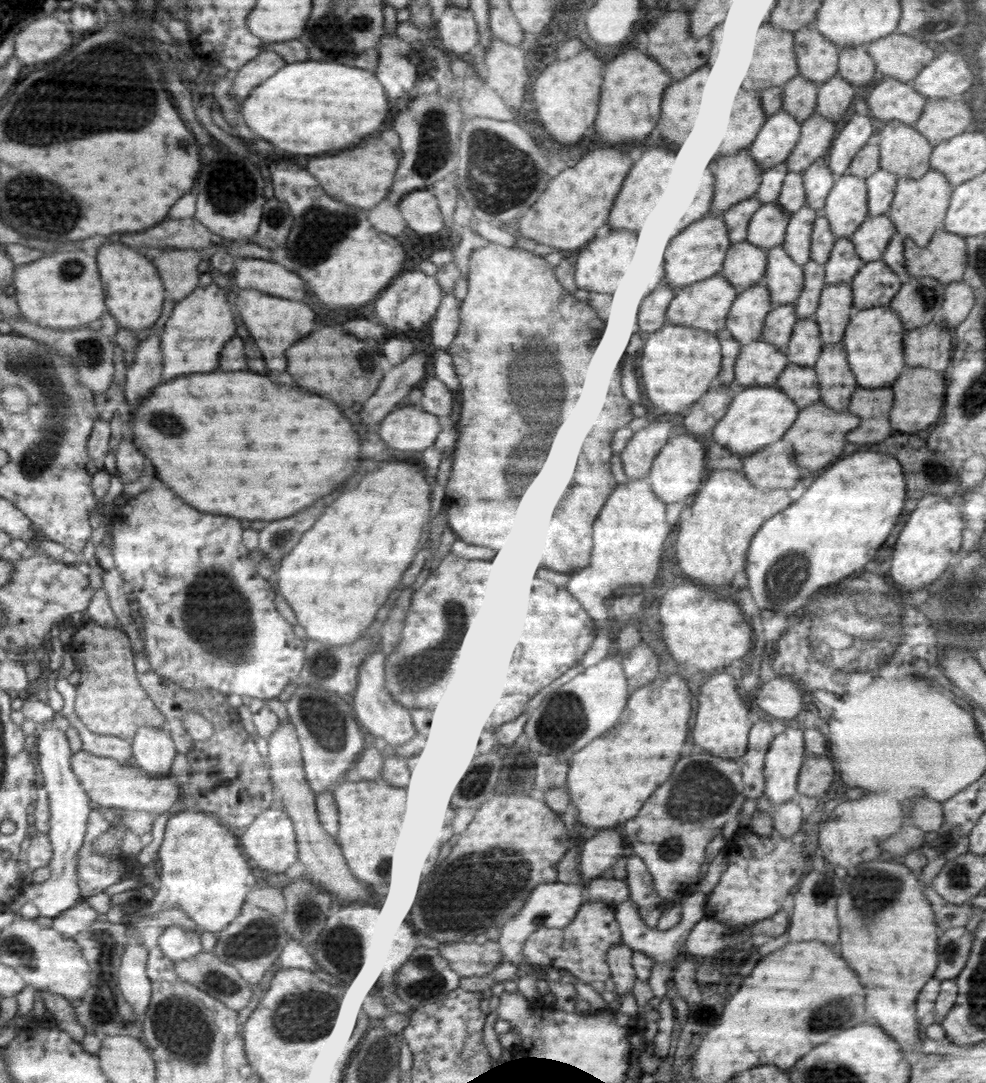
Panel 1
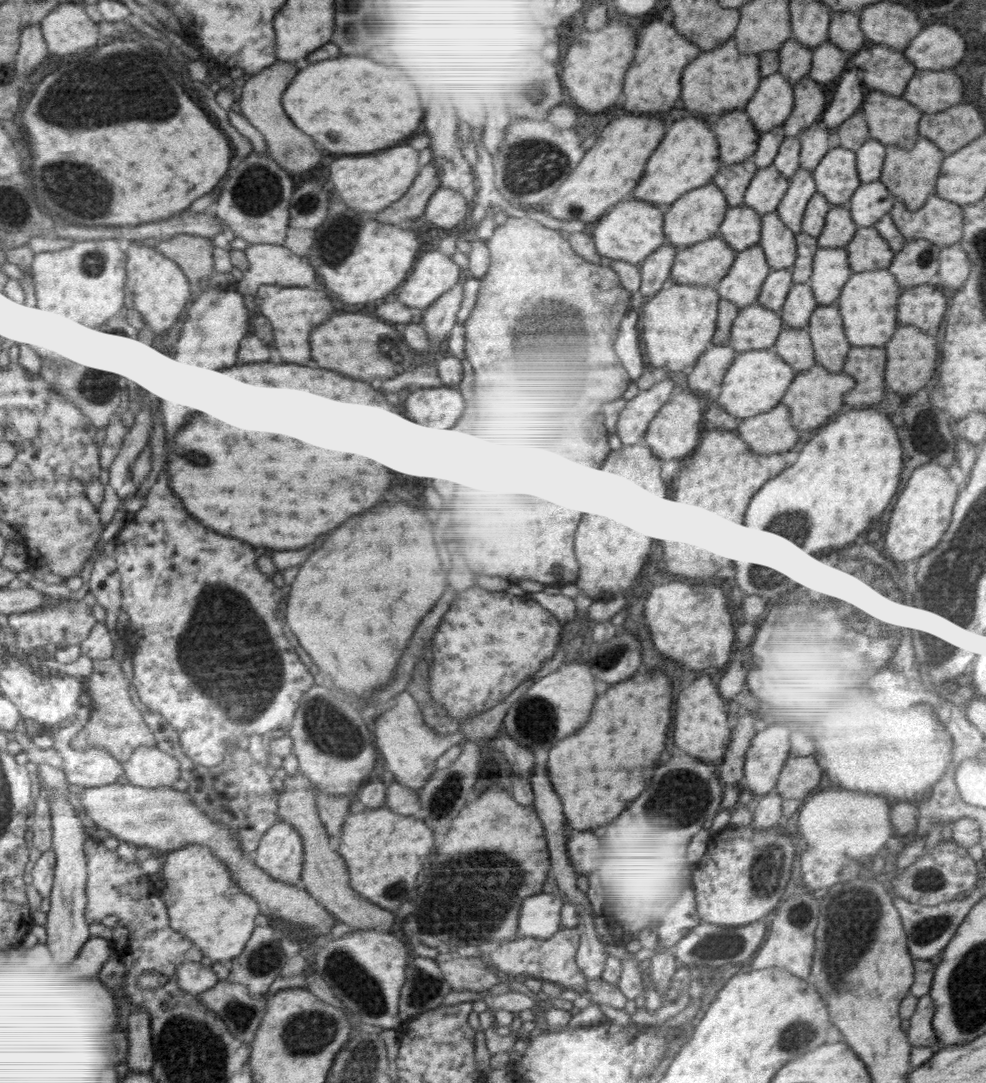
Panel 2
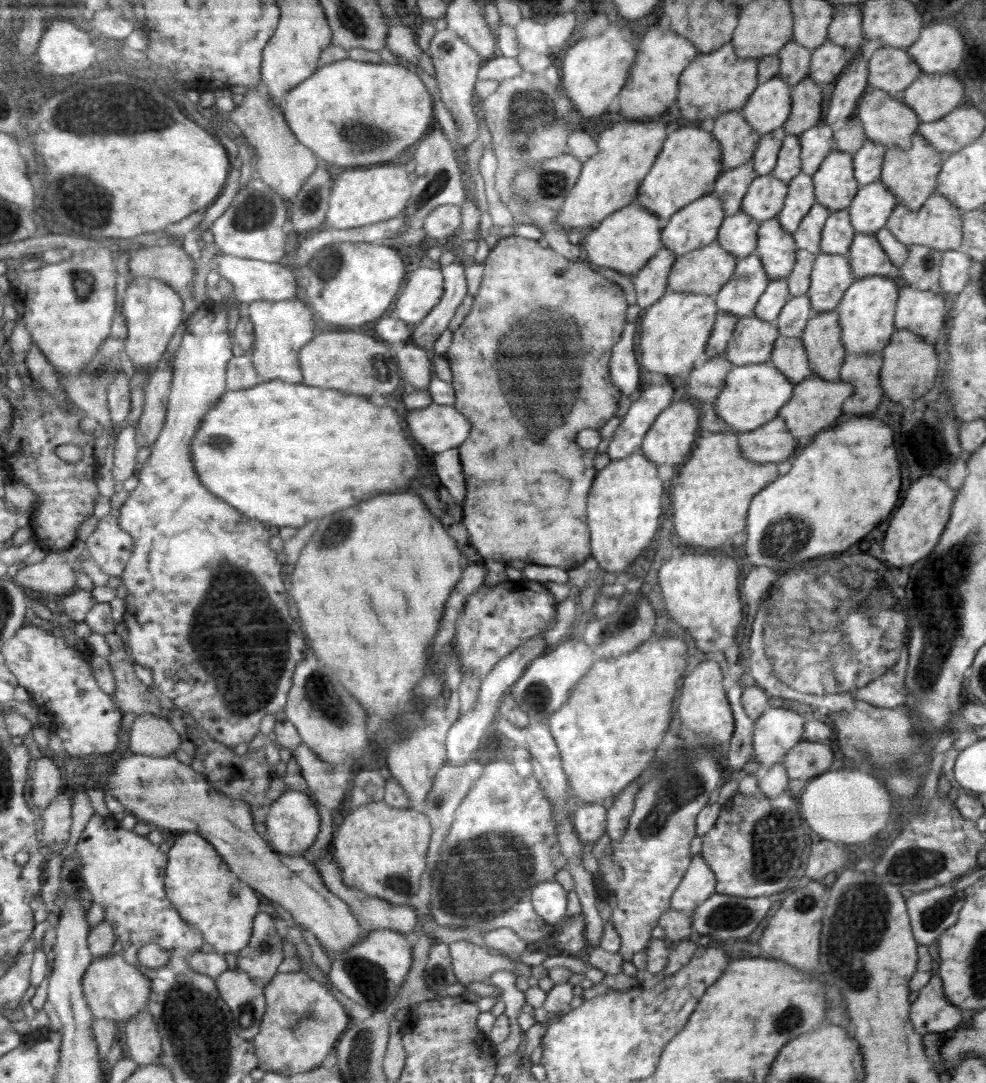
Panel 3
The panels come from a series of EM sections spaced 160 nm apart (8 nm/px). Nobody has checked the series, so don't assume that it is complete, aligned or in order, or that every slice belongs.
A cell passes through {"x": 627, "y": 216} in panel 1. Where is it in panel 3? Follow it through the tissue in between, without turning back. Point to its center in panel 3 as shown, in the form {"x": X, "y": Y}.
{"x": 692, "y": 161}

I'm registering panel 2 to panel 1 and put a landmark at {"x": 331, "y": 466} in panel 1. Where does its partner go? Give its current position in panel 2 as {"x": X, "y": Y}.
{"x": 339, "y": 496}

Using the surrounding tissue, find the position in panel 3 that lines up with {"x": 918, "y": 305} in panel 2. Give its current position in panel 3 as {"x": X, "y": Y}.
{"x": 911, "y": 324}

